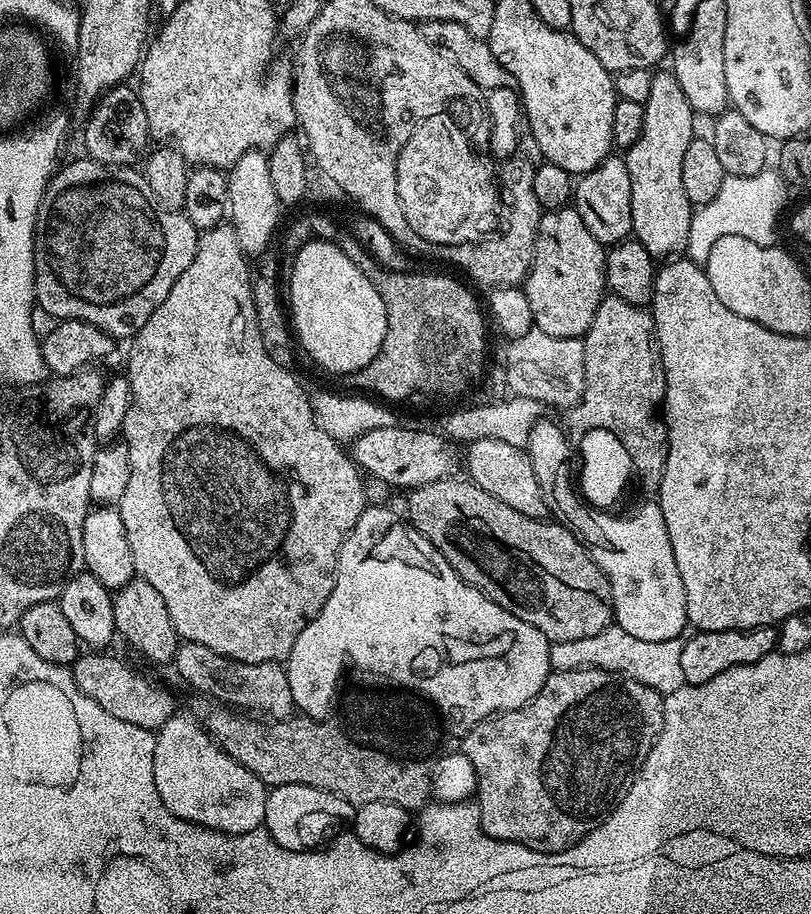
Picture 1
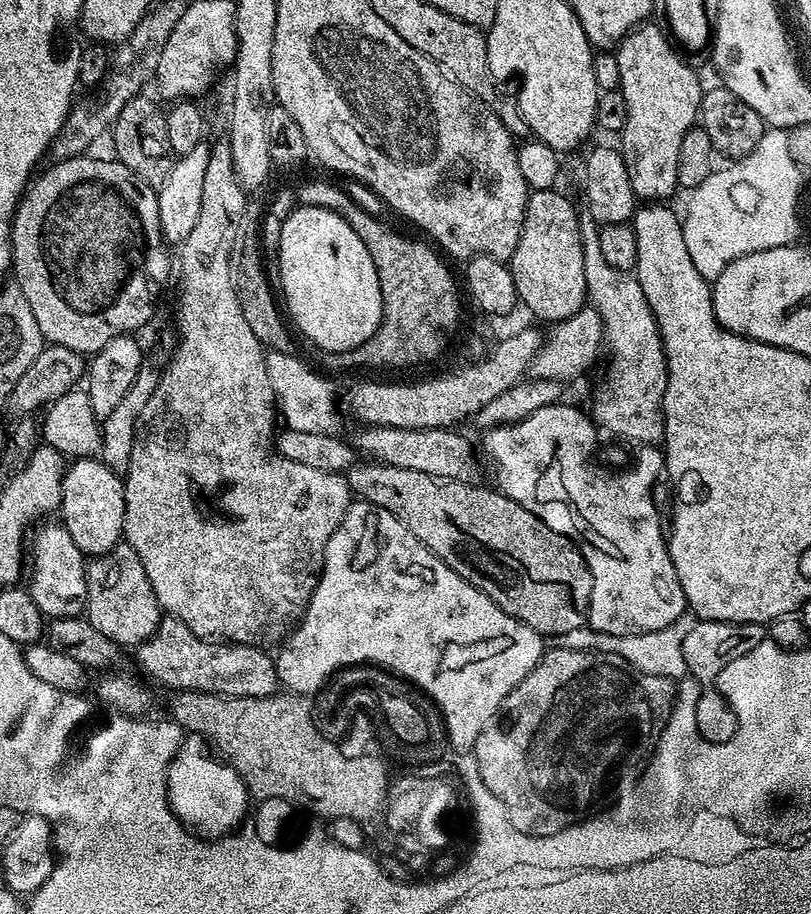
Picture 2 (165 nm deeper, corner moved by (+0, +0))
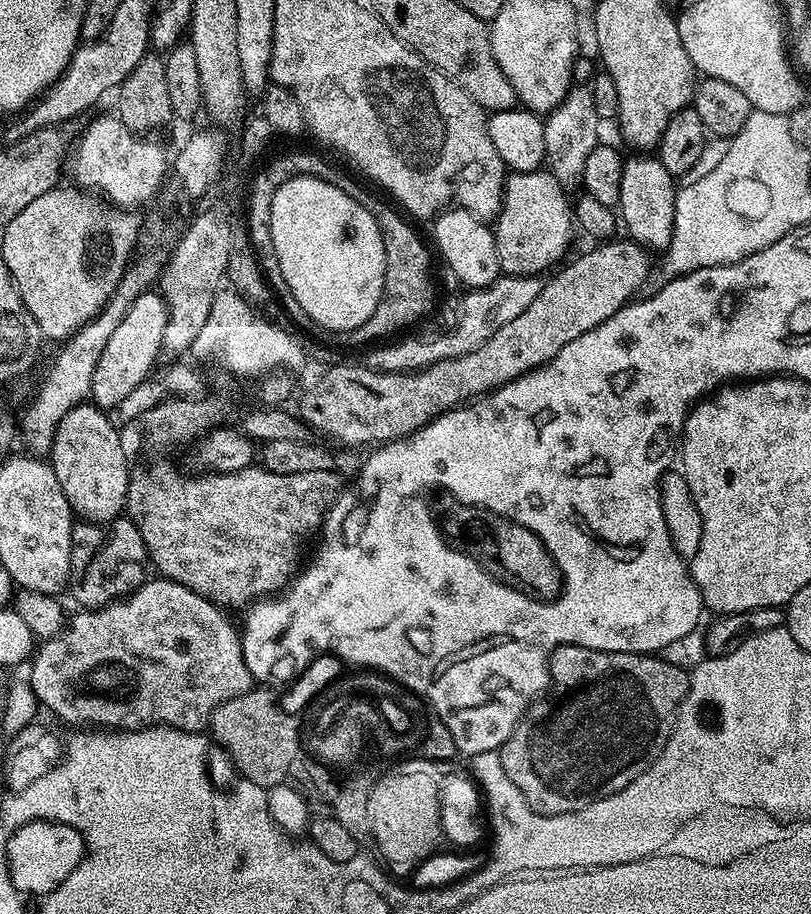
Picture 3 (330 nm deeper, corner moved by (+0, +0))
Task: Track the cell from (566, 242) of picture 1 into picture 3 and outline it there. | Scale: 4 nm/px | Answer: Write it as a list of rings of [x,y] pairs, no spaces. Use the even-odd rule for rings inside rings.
[[[547,170],[512,172],[505,179],[502,206],[494,221],[498,262],[503,275],[540,276],[548,267],[555,269],[558,260],[565,259],[564,251],[572,240],[572,228],[574,232],[574,204],[571,199],[568,201],[568,196],[569,193],[560,185],[558,178],[554,178],[554,174]]]

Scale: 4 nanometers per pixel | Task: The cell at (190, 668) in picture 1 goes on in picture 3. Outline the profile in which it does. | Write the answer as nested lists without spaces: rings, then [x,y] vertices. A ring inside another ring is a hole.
[[[145,579],[144,583],[133,590],[129,596],[125,596],[122,600],[113,600],[105,608],[77,611],[77,616],[73,620],[71,617],[57,636],[43,641],[35,649],[30,660],[30,665],[32,664],[32,677],[30,677],[32,693],[36,695],[37,701],[43,707],[45,704],[58,719],[65,720],[68,724],[80,724],[76,726],[91,726],[96,730],[137,732],[139,728],[159,726],[162,728],[177,728],[183,732],[203,733],[211,725],[212,715],[218,706],[222,706],[224,702],[230,702],[230,698],[238,698],[242,694],[252,691],[254,681],[250,670],[246,666],[246,658],[240,645],[241,633],[238,631],[237,625],[235,628],[223,616],[225,613],[217,605],[204,596],[200,596],[194,590],[190,590],[173,580],[155,579]]]

